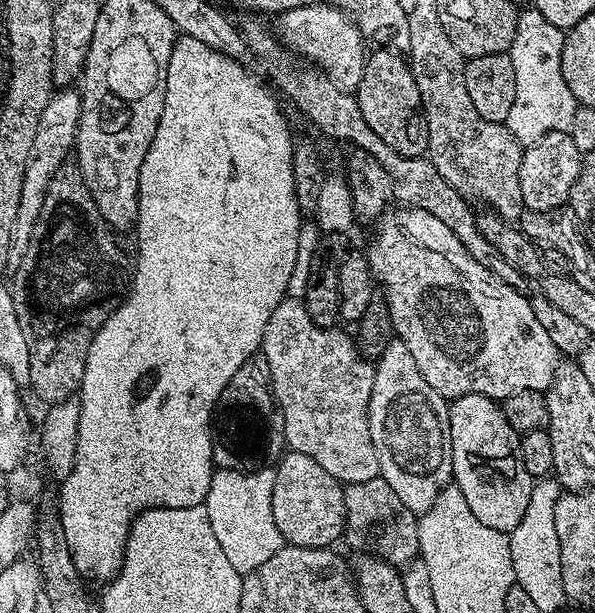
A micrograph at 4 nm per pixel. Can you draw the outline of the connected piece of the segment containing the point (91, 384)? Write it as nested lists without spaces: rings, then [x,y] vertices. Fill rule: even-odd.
[[[179,36],[175,40],[172,47],[172,59],[168,59],[168,79],[166,80],[166,90],[164,91],[164,111],[160,111],[160,123],[156,127],[156,135],[152,139],[152,147],[148,147],[148,155],[144,155],[144,163],[140,166],[138,224],[136,226],[136,234],[138,233],[138,266],[135,269],[133,266],[132,284],[129,286],[128,296],[123,300],[122,306],[112,313],[110,318],[94,332],[94,338],[88,347],[88,355],[84,363],[84,379],[82,380],[82,388],[78,397],[78,402],[80,403],[80,429],[76,435],[74,465],[63,476],[66,478],[62,481],[62,498],[59,496],[56,501],[59,514],[62,518],[64,539],[68,543],[68,551],[72,551],[72,559],[76,563],[76,571],[80,571],[80,575],[90,583],[93,583],[93,581],[109,583],[118,574],[118,568],[122,565],[122,554],[126,551],[126,537],[130,533],[132,515],[141,513],[143,509],[196,507],[205,502],[210,481],[216,472],[210,435],[212,432],[211,425],[214,419],[214,410],[218,407],[220,395],[224,391],[224,387],[228,387],[228,379],[232,379],[232,375],[236,375],[236,370],[240,368],[240,363],[244,363],[244,359],[248,359],[252,354],[261,350],[262,340],[264,339],[264,327],[268,327],[268,319],[272,319],[272,311],[276,311],[278,304],[281,301],[287,300],[288,297],[288,279],[292,277],[292,267],[296,265],[298,240],[300,239],[300,231],[304,224],[304,215],[297,207],[296,192],[293,187],[293,151],[296,141],[294,137],[290,138],[290,125],[282,118],[282,111],[278,107],[277,99],[270,94],[271,86],[261,76],[259,76],[260,78],[253,77],[246,68],[247,66],[243,62],[234,61],[230,57],[226,57],[220,51],[200,43],[200,39],[184,36]]]

